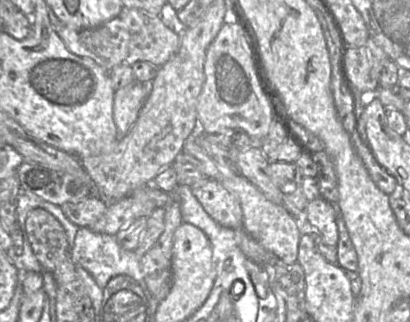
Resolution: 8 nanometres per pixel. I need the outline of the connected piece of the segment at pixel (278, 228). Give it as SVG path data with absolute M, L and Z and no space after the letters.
M185 141L183 150L177 155L176 160L187 161L199 166L206 177L218 181L231 194L234 194L235 197L241 196L241 199L238 200L243 212L243 229L266 250L274 253L283 262L287 264L296 262L299 242L302 235L296 218L283 205L269 201L264 194L241 175L237 169L231 169L228 166L219 164L205 153L199 145L189 146Z

